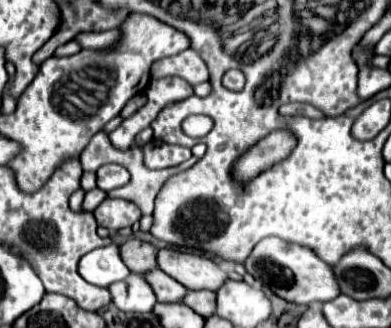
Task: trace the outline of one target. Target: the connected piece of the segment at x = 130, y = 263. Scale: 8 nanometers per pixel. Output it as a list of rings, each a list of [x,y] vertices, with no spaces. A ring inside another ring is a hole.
[[[130,238],[124,244],[120,244],[120,256],[122,262],[138,274],[144,274],[152,268],[156,268],[156,248],[148,242],[142,242],[138,238]]]

